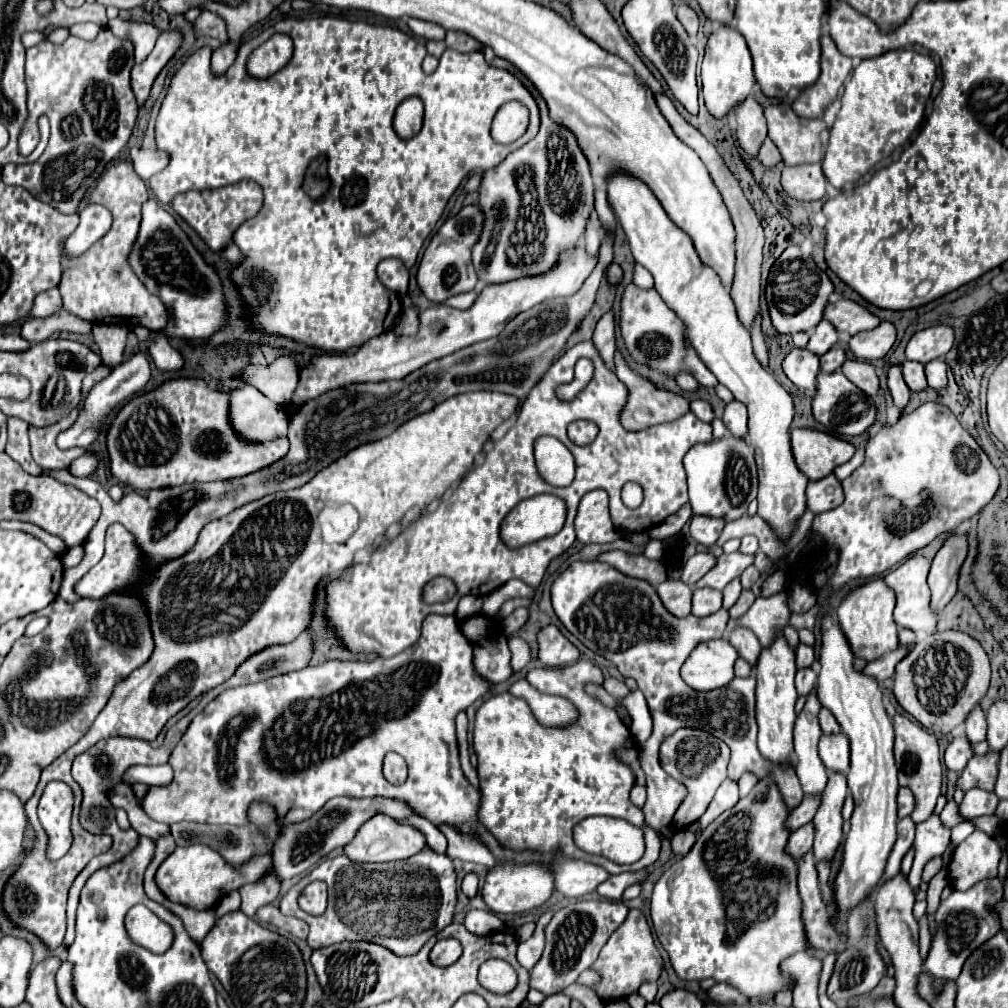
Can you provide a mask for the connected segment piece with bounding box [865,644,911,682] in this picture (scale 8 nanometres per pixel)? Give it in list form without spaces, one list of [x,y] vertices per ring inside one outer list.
[[[899,644],[895,650],[883,654],[881,658],[877,658],[877,660],[873,660],[873,662],[869,662],[867,668],[865,668],[865,674],[875,676],[879,682],[885,680],[885,678],[891,678],[891,676],[895,674],[895,666],[897,666],[897,662],[903,660],[903,658],[909,654],[909,650],[911,650],[909,646]]]

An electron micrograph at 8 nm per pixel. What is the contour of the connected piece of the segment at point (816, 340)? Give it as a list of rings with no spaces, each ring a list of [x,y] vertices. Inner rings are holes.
[[[825,320],[819,322],[819,326],[813,330],[811,338],[809,338],[809,344],[807,344],[807,350],[811,350],[813,354],[817,356],[823,356],[825,352],[829,352],[835,344],[839,342],[839,332]]]

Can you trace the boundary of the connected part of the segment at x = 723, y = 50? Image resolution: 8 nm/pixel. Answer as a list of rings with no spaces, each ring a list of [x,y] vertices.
[[[721,26],[717,28],[709,44],[705,48],[705,58],[701,66],[701,80],[703,80],[703,98],[709,114],[713,118],[725,118],[733,108],[737,108],[753,90],[755,86],[755,76],[753,76],[753,62],[749,48],[745,46],[745,40],[737,30]]]

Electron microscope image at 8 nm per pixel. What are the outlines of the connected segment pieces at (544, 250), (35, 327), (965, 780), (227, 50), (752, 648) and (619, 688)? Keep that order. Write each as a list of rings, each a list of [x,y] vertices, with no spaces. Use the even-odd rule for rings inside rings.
[[[541,100],[541,130],[523,148],[511,152],[499,166],[489,168],[481,176],[479,208],[485,216],[483,232],[473,244],[473,268],[479,278],[479,286],[511,282],[523,276],[537,276],[549,272],[557,262],[561,250],[585,242],[585,226],[593,210],[595,184],[588,160],[581,152],[575,134],[563,124],[551,120],[547,104]],[[551,154],[557,156],[557,164],[567,156],[567,164],[573,164],[581,179],[581,200],[575,202],[575,214],[557,214],[551,202],[551,190],[545,186],[545,178],[551,178]]]
[[[63,310],[61,316],[29,318],[29,320],[25,320],[23,326],[21,326],[21,338],[25,338],[27,342],[33,342],[33,344],[39,344],[39,342],[49,338],[57,330],[87,334],[91,330],[91,324],[81,320],[81,318],[73,318],[73,314]]]
[[[989,750],[985,756],[975,754],[965,766],[957,786],[961,786],[961,790],[969,790],[969,788],[993,790],[997,780],[997,764],[999,764],[999,754],[993,750]]]
[[[225,44],[225,46],[219,46],[215,52],[213,52],[213,58],[211,58],[211,66],[213,66],[213,72],[217,74],[223,74],[235,60],[237,56],[237,50],[239,46],[237,44]]]
[[[737,626],[737,628],[731,632],[729,642],[733,642],[733,646],[737,646],[737,650],[741,650],[741,656],[755,666],[757,652],[761,652],[761,644],[759,644],[757,636],[755,636],[749,628]]]
[[[605,678],[605,680],[603,680],[603,688],[605,688],[609,694],[617,696],[617,698],[623,698],[623,696],[629,694],[629,688],[627,688],[621,680],[615,680],[615,678]]]

